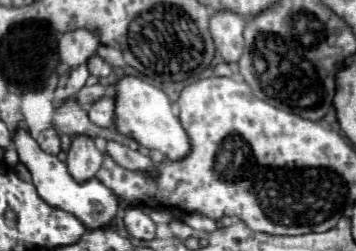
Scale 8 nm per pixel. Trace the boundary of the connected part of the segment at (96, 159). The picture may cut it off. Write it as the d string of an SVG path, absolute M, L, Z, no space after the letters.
M82 135L74 137L72 147L68 151L68 159L66 159L68 173L78 183L86 183L96 175L96 171L102 165L102 159L104 159L104 155L96 149L96 145L90 137L82 137Z

